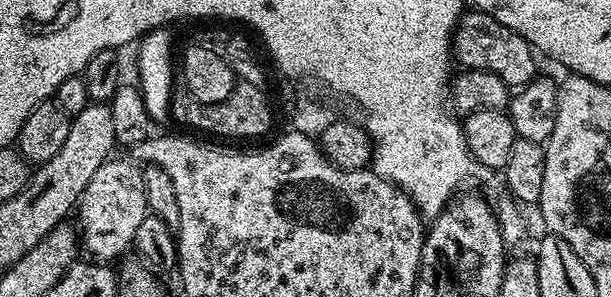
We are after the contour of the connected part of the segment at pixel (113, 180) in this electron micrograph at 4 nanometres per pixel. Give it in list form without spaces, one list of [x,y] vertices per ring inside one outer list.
[[[110,158],[105,161],[99,170],[95,170],[95,175],[91,177],[91,182],[87,182],[87,190],[83,190],[80,201],[75,209],[75,216],[81,219],[79,223],[79,240],[90,252],[90,257],[96,258],[101,262],[113,262],[117,256],[125,250],[128,251],[132,243],[135,229],[143,222],[143,218],[149,214],[146,206],[146,191],[143,190],[143,178],[141,168],[134,161],[117,160]]]

